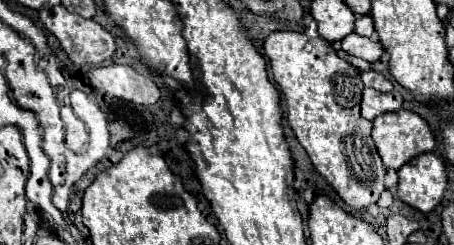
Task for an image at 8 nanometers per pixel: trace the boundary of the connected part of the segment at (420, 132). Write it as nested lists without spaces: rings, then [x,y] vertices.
[[[399,109],[399,111],[393,111],[389,115],[375,117],[371,135],[373,135],[373,143],[383,159],[383,165],[387,169],[399,169],[407,161],[411,161],[413,157],[435,149],[435,135],[429,127],[429,123],[423,117],[419,117],[417,113],[407,111],[407,109]]]

